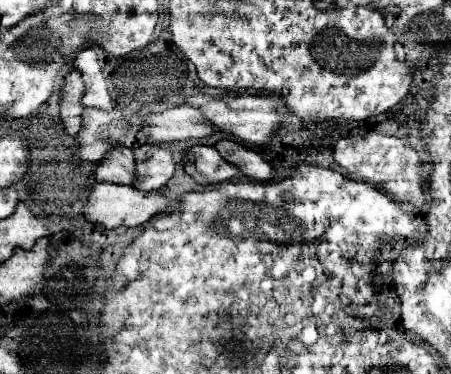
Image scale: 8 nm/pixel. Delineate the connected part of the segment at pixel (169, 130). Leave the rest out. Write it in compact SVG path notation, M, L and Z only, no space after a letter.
M190 104L174 106L160 114L150 114L144 118L144 124L156 142L208 138L216 132L216 126L206 120L200 108L194 108Z

